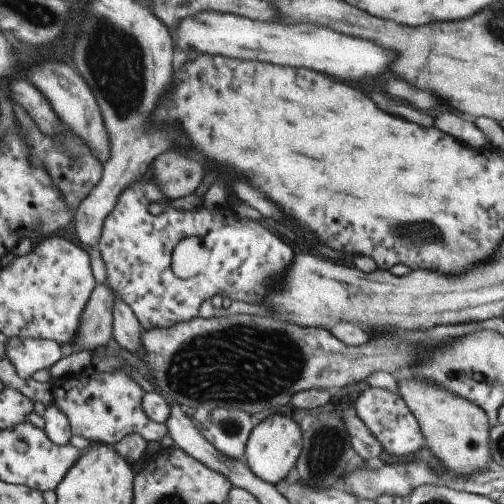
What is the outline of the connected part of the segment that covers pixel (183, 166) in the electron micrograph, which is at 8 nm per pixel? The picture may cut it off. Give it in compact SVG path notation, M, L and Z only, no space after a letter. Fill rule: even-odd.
M164 152L154 160L154 176L162 192L178 200L198 190L202 182L202 164L178 152Z

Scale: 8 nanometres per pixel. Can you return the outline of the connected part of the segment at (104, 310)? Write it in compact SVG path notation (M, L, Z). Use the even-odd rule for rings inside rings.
M108 283L96 285L92 291L82 316L78 334L64 347L64 354L82 351L94 351L111 344L113 338L112 306L114 306L114 292Z

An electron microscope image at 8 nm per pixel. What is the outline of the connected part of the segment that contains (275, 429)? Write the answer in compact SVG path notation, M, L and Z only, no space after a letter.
M272 414L254 427L246 444L245 462L258 476L276 485L286 479L302 452L302 427L289 415Z

